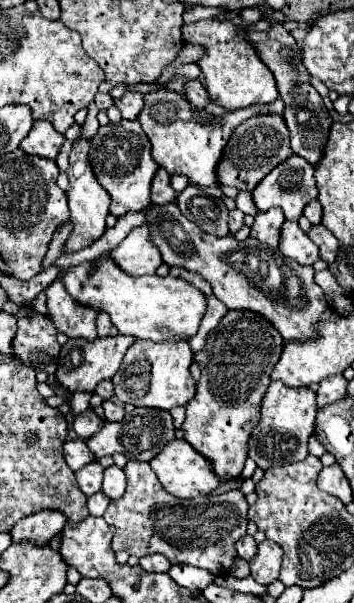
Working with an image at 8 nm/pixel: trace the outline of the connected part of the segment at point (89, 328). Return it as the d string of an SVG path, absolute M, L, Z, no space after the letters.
M55 279L51 287L45 291L47 295L47 317L55 323L57 331L65 333L69 339L87 339L95 341L95 311L87 311L87 307L79 307L77 303L71 303L71 297L67 291L63 291L63 283Z

